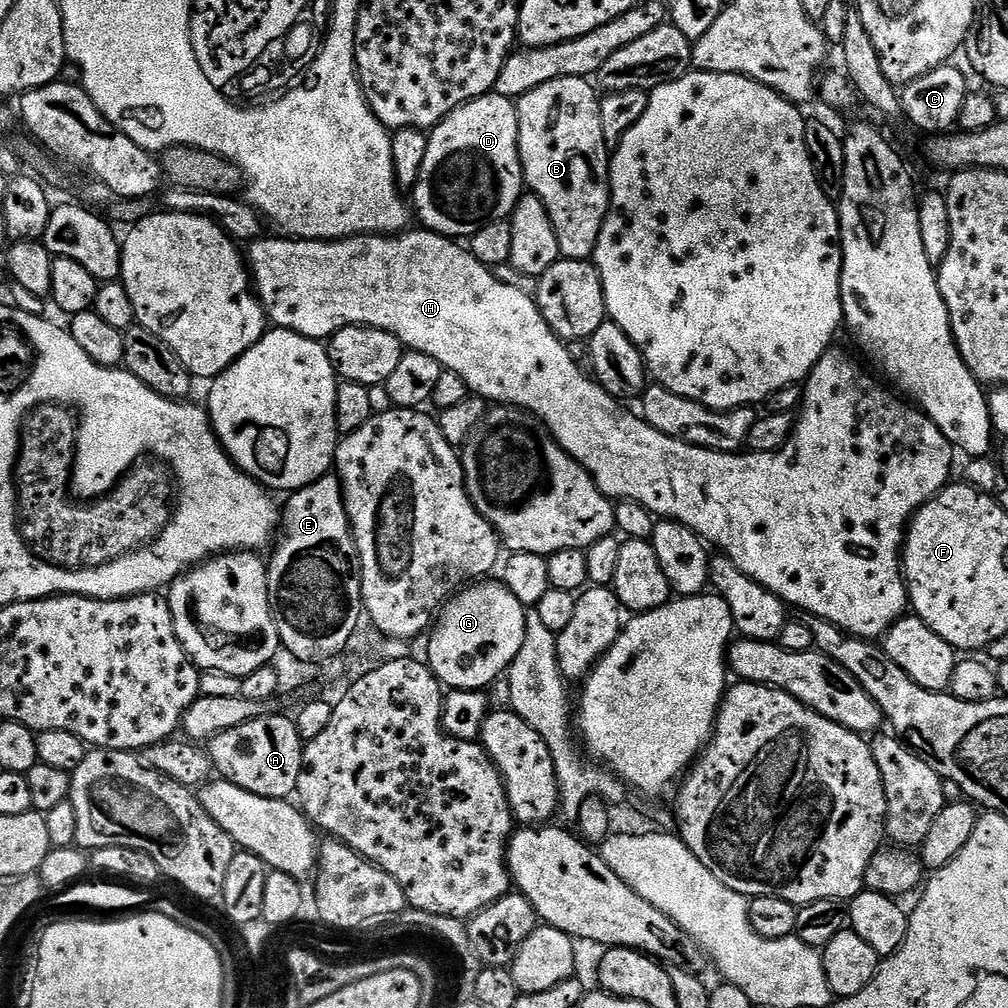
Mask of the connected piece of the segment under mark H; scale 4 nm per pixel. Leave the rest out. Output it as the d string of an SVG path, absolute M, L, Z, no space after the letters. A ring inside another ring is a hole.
M405 230L395 236L347 236L344 240L297 240L295 238L280 238L284 240L267 240L261 238L251 241L246 248L246 264L250 269L251 279L254 281L254 292L260 305L264 308L264 315L275 327L288 328L291 332L302 334L311 340L327 341L338 330L363 326L365 328L381 328L394 338L403 342L405 349L422 354L430 354L434 362L440 364L446 372L459 374L462 382L466 382L469 393L483 396L485 401L496 406L515 406L524 411L539 416L548 427L553 438L586 469L594 478L598 490L609 500L619 502L633 500L641 504L653 517L676 520L685 524L691 532L696 533L701 540L707 542L713 549L719 550L728 557L742 574L746 574L755 582L770 590L784 601L785 605L797 604L808 616L817 616L829 620L850 636L869 642L883 637L884 633L905 615L909 607L908 586L904 582L902 571L902 549L906 529L922 505L932 497L937 496L941 490L947 488L952 476L952 443L945 438L942 430L934 426L932 419L919 408L905 402L895 391L887 392L872 376L867 376L850 357L844 352L829 350L823 358L812 367L812 373L802 384L802 399L798 405L798 415L795 417L792 434L787 442L777 452L715 452L709 448L699 448L696 444L687 444L684 440L675 440L672 436L654 430L639 415L627 412L625 405L616 397L607 392L602 385L587 371L576 365L574 357L568 353L569 345L561 340L546 322L540 313L533 297L522 294L514 286L506 286L496 276L495 271L488 265L478 262L474 254L468 251L463 243L455 239L442 236L439 232L419 230L412 232Z

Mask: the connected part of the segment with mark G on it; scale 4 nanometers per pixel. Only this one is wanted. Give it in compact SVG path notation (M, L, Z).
M488 578L483 582L473 583L455 593L445 603L430 635L427 637L429 640L426 663L445 689L461 688L471 692L487 689L487 684L494 683L499 676L501 679L507 673L509 666L512 665L518 654L518 650L522 650L522 638L526 638L530 619L529 613L524 613L527 612L526 605L518 602L518 598L514 598L514 594L503 582L499 579L492 579Z

